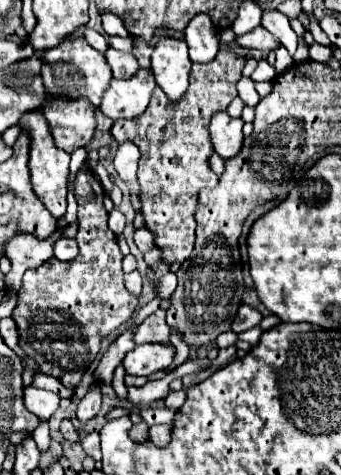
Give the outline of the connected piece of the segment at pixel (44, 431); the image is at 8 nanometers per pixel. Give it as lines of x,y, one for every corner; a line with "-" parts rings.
41,420
38,427
34,430
32,434
39,451
41,453
46,452
51,442
51,438
49,435
49,423
47,421

